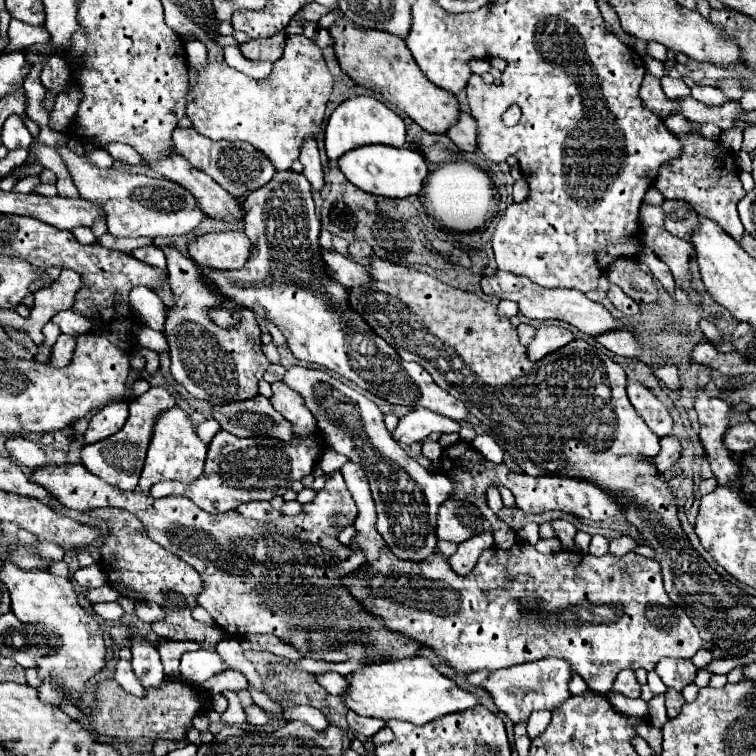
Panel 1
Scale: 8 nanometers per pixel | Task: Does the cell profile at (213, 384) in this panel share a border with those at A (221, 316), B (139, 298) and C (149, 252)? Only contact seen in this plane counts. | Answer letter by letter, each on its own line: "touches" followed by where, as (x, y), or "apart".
A: touches (226, 311)
B: touches (165, 319)
C: touches (165, 259)

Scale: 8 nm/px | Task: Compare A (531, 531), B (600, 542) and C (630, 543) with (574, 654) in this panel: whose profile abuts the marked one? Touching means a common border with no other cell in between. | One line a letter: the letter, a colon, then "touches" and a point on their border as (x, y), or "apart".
A: touches (526, 542)
B: touches (598, 555)
C: touches (620, 555)

